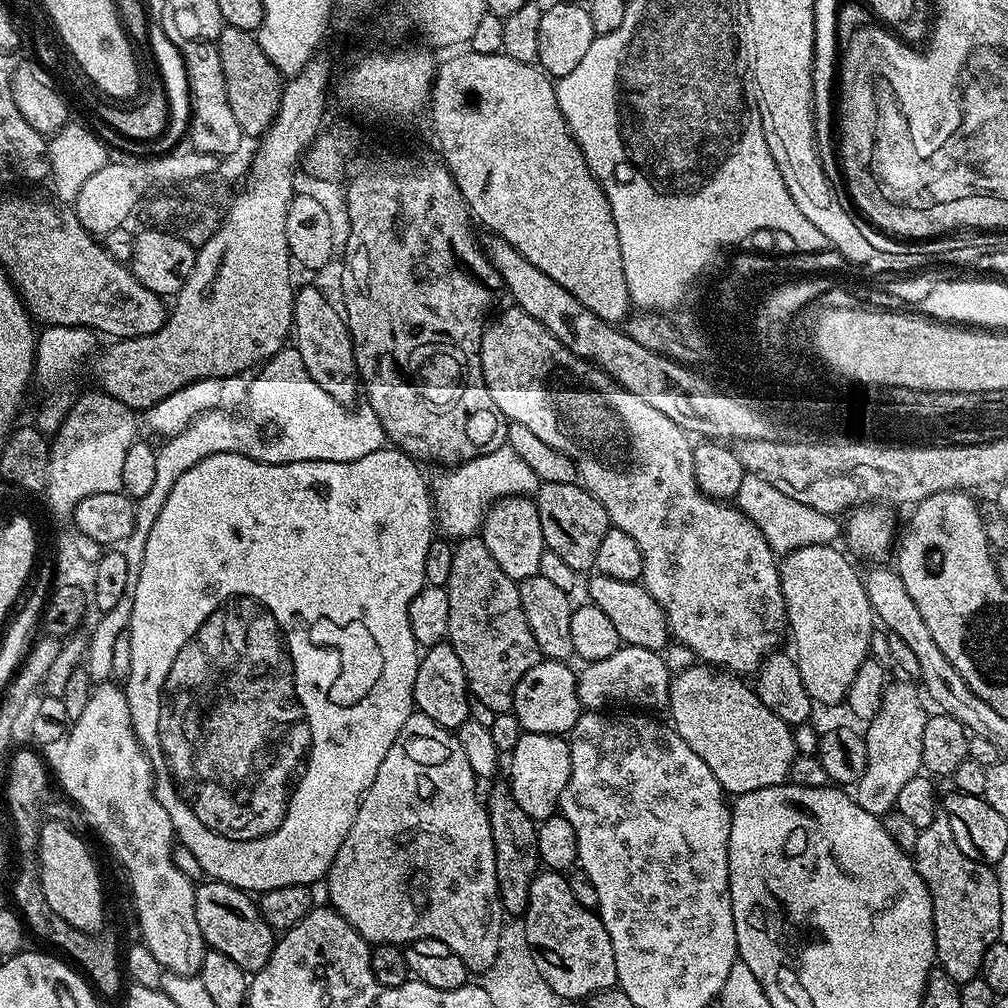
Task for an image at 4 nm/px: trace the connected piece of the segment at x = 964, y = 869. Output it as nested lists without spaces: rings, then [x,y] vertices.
[[[938,814],[930,826],[920,829],[914,863],[932,899],[938,968],[950,974],[959,985],[973,980],[981,975],[986,950],[1000,940],[1002,898],[997,869],[983,860],[962,854],[954,830],[950,830],[948,817],[943,814]]]

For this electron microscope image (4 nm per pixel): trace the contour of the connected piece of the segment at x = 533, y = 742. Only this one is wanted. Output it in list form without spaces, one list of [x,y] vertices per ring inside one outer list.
[[[521,731],[520,740],[514,746],[514,750],[507,757],[506,772],[508,768],[507,787],[510,789],[514,802],[530,814],[534,821],[545,820],[554,815],[554,810],[559,809],[560,799],[568,785],[570,772],[568,771],[568,741],[564,738],[554,738],[550,734],[534,734],[533,732]]]

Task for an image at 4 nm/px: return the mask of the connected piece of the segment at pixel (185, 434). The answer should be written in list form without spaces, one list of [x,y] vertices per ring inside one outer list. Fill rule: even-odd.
[[[285,346],[284,356],[265,363],[259,372],[260,376],[254,377],[248,388],[244,412],[228,413],[223,407],[211,409],[155,449],[155,481],[145,495],[134,500],[137,541],[150,538],[150,526],[154,526],[158,514],[162,514],[162,506],[166,506],[174,482],[178,482],[190,466],[202,462],[202,458],[210,458],[210,454],[237,452],[263,464],[307,460],[354,462],[354,458],[366,458],[366,454],[385,447],[386,437],[378,414],[367,406],[351,408],[330,398],[330,394],[310,378],[296,347]]]

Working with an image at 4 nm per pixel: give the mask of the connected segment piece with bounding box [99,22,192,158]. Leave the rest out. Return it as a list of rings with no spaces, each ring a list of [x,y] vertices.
[[[156,22],[148,25],[148,44],[152,48],[152,56],[156,59],[158,75],[160,83],[164,85],[164,93],[168,99],[168,125],[166,130],[158,138],[141,142],[139,140],[131,140],[126,138],[120,132],[104,130],[99,133],[101,142],[104,143],[110,150],[116,148],[120,152],[125,152],[123,155],[128,158],[148,158],[153,156],[163,156],[175,149],[176,144],[181,139],[182,141],[188,134],[188,119],[192,117],[192,107],[190,106],[190,90],[188,89],[188,79],[186,78],[186,66],[182,62],[182,54],[180,53],[177,41],[166,31],[163,23]]]

